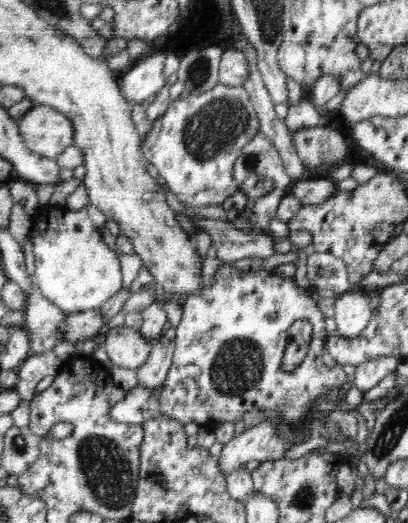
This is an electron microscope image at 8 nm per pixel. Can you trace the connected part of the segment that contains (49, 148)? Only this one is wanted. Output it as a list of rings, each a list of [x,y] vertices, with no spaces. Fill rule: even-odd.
[[[35,105],[18,121],[20,136],[30,151],[47,158],[56,160],[56,157],[70,145],[74,144],[74,126],[72,120],[64,113],[50,106]]]

